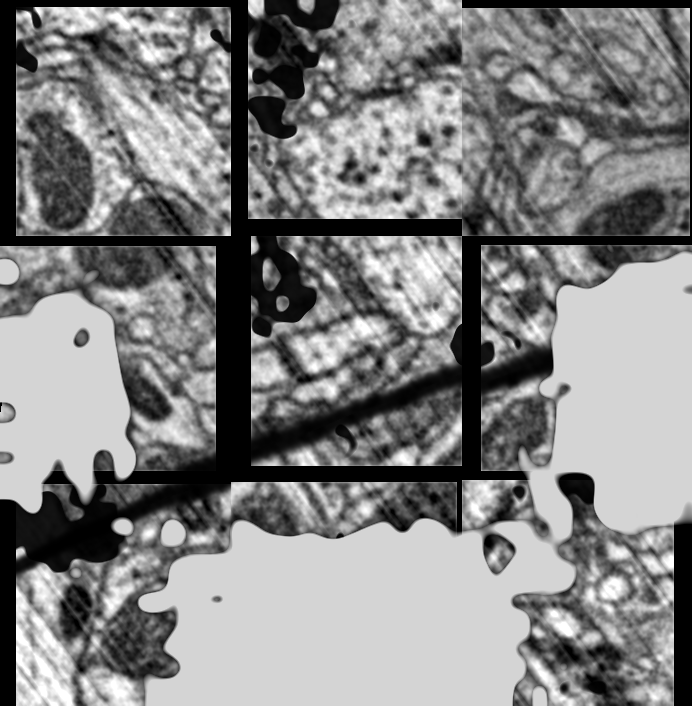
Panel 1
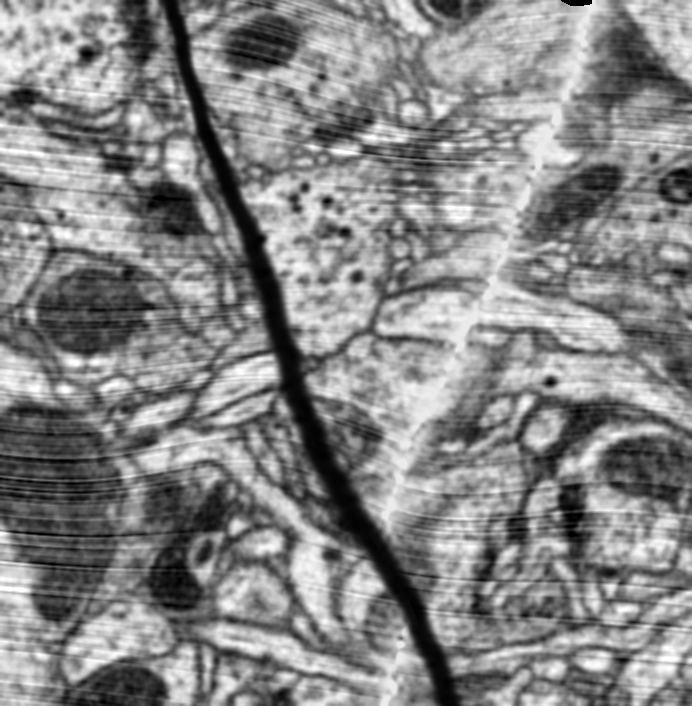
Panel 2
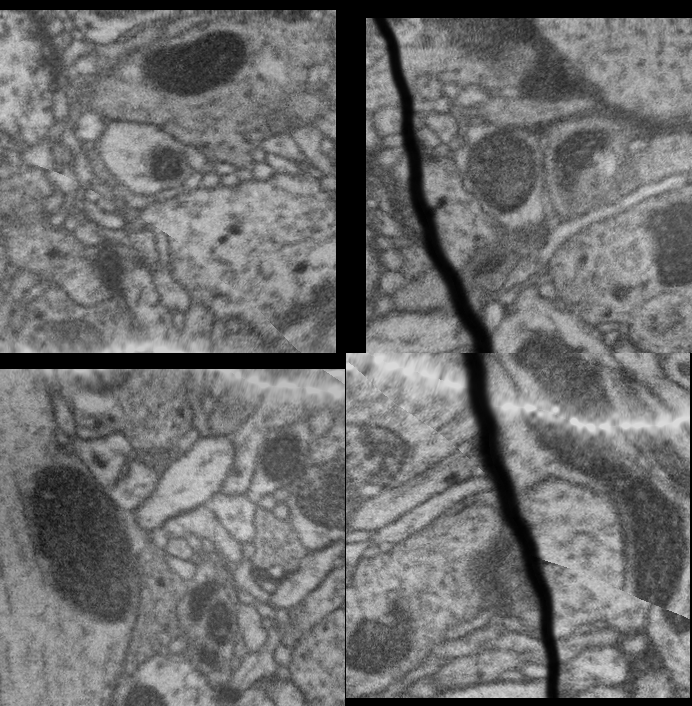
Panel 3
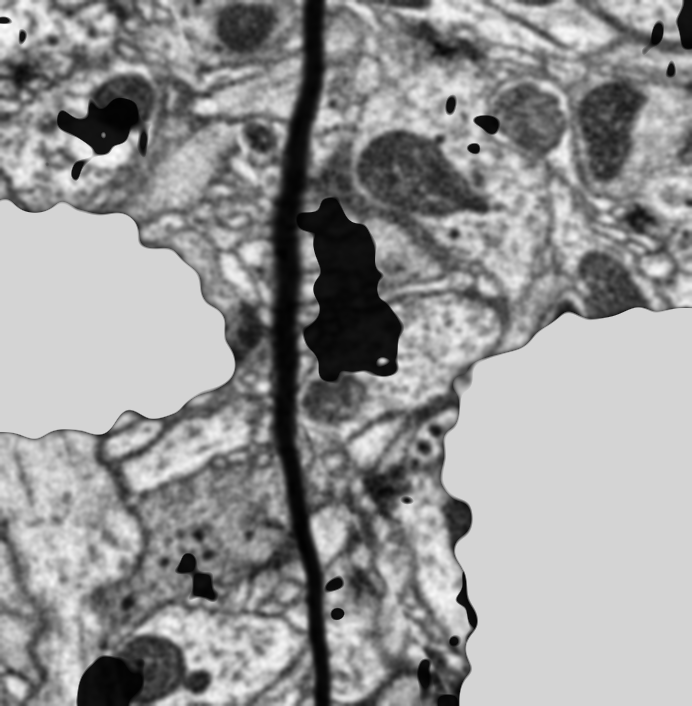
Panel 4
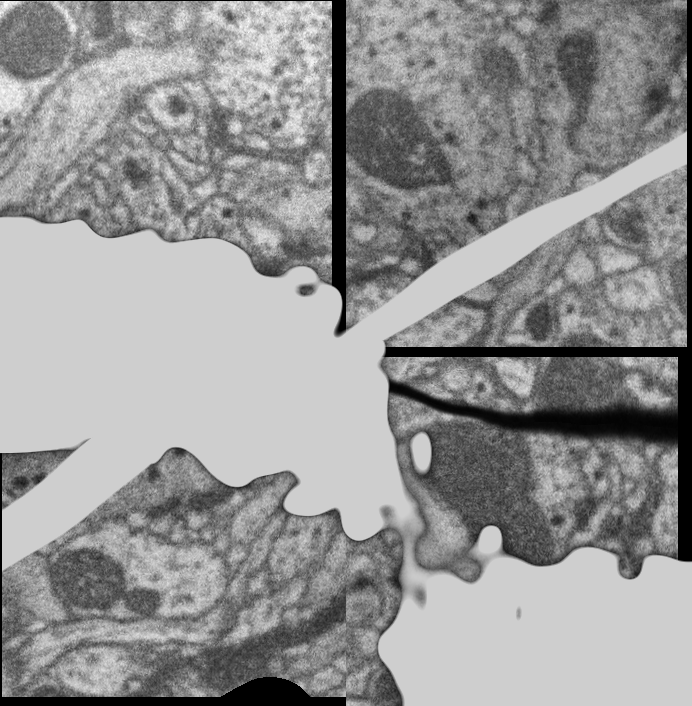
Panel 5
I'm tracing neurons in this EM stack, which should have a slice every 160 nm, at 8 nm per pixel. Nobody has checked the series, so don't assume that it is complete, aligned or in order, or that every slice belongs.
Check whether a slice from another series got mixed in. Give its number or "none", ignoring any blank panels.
none

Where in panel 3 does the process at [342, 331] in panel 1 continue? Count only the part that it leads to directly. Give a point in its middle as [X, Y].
[196, 475]

